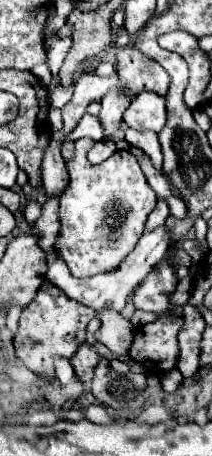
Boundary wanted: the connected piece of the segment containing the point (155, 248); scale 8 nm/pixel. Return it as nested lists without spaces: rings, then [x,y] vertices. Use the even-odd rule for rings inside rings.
[[[165,226],[161,228],[155,228],[151,234],[145,234],[139,238],[137,246],[133,248],[133,252],[129,252],[121,266],[117,266],[117,270],[111,270],[109,274],[97,274],[97,276],[91,276],[91,278],[73,278],[69,274],[69,268],[65,266],[65,262],[61,262],[57,250],[51,250],[47,254],[47,280],[53,282],[55,286],[59,286],[69,298],[93,308],[93,310],[103,310],[103,308],[113,308],[113,310],[123,310],[125,308],[125,302],[127,302],[127,296],[133,294],[133,290],[141,284],[141,280],[145,280],[145,276],[149,274],[149,270],[159,262],[163,260],[163,256],[167,254],[169,250],[169,232]]]

